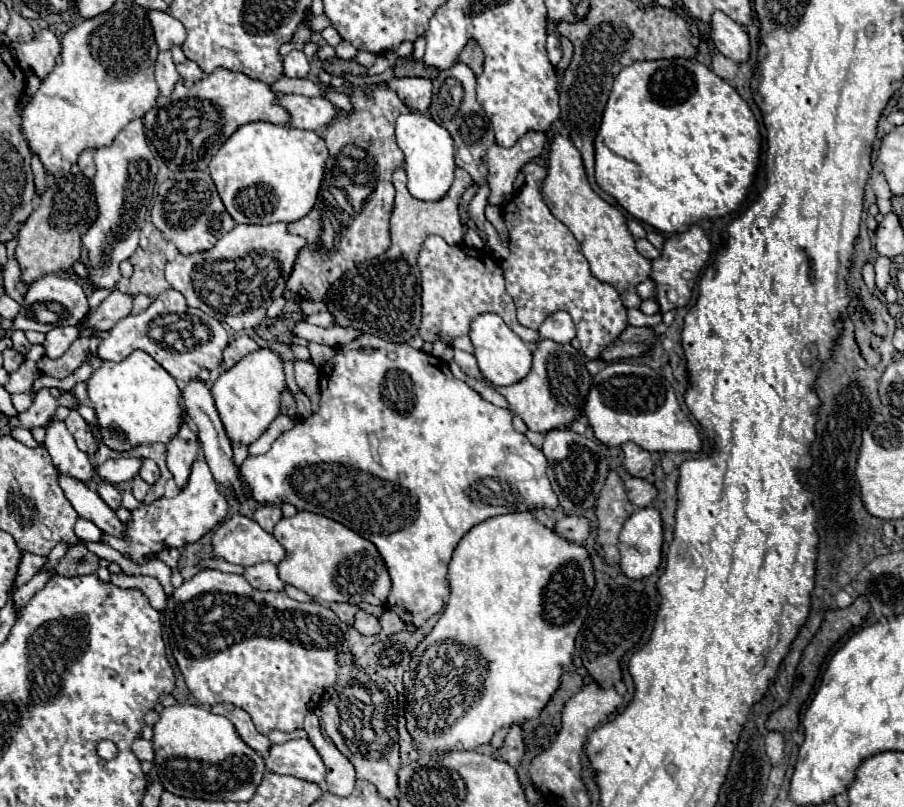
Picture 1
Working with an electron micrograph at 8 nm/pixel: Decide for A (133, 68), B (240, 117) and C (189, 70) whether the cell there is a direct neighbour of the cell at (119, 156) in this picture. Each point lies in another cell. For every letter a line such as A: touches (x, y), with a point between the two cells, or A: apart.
A: touches (118, 133)
B: touches (144, 128)
C: apart

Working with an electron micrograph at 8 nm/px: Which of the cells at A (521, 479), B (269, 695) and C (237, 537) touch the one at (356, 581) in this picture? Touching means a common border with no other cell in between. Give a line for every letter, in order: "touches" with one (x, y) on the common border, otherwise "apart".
A: touches (364, 539)
B: touches (321, 602)
C: touches (280, 545)

